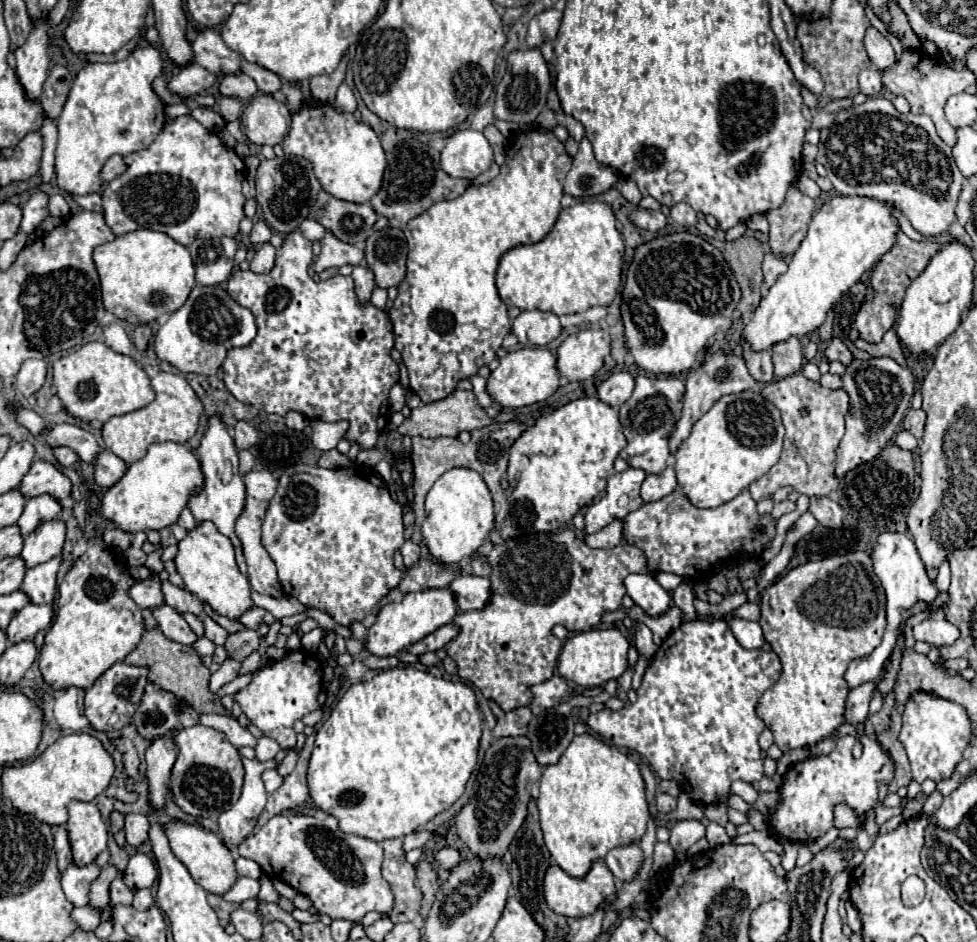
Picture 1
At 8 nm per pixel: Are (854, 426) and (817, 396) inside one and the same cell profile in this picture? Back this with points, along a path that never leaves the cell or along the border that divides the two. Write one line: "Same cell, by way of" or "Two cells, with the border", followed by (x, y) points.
Two cells, with the border (837, 448), (845, 433), (845, 416), (849, 412), (850, 402), (849, 395), (842, 389)

